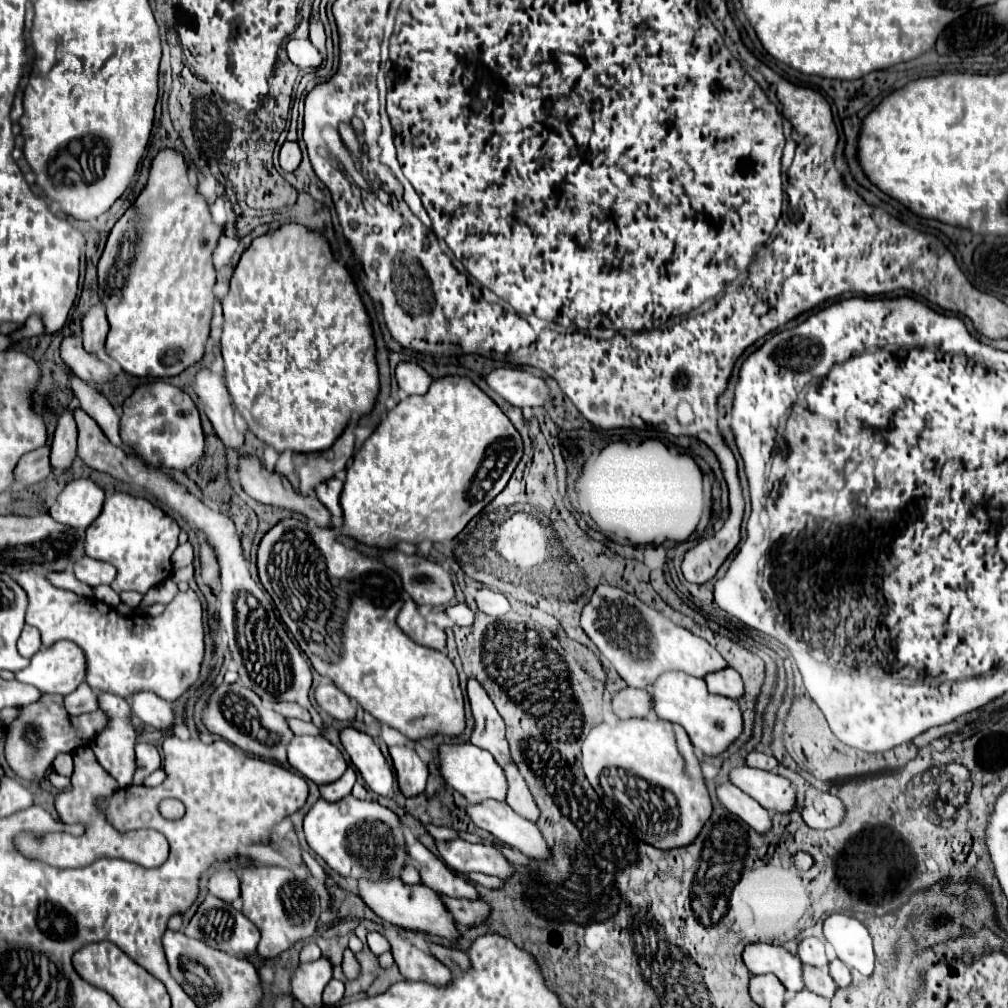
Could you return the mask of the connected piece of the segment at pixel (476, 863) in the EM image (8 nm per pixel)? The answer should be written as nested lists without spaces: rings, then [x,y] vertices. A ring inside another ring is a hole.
[[[463,839],[455,841],[439,841],[443,843],[439,847],[441,857],[445,863],[457,871],[457,873],[485,873],[485,875],[495,875],[501,879],[513,877],[515,867],[505,855],[495,847],[495,845],[485,845],[485,843],[469,843]]]

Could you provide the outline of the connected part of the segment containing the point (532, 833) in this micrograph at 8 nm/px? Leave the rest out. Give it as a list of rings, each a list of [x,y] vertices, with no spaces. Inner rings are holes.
[[[489,799],[479,805],[469,805],[467,813],[477,827],[493,833],[511,849],[519,849],[521,853],[537,861],[549,861],[551,847],[541,835],[537,823],[523,819],[507,803]]]

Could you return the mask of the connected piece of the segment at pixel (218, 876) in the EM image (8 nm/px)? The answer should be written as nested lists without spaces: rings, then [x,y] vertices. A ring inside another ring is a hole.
[[[221,869],[213,873],[213,877],[209,877],[209,891],[227,903],[233,903],[239,897],[237,873],[233,869]]]

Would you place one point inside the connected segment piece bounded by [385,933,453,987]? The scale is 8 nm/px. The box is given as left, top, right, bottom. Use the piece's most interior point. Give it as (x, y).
(415, 965)

